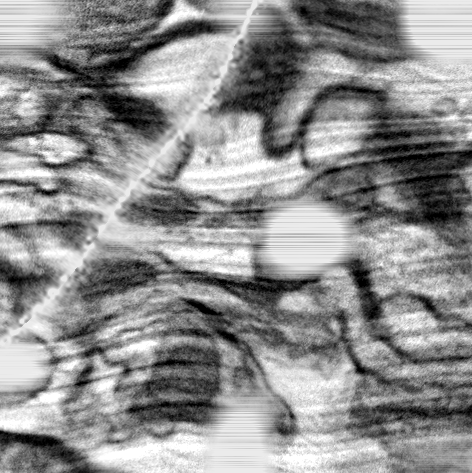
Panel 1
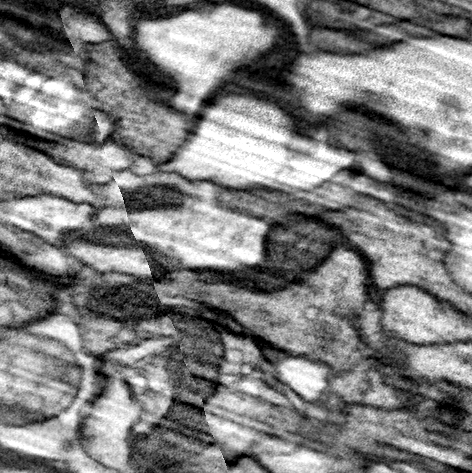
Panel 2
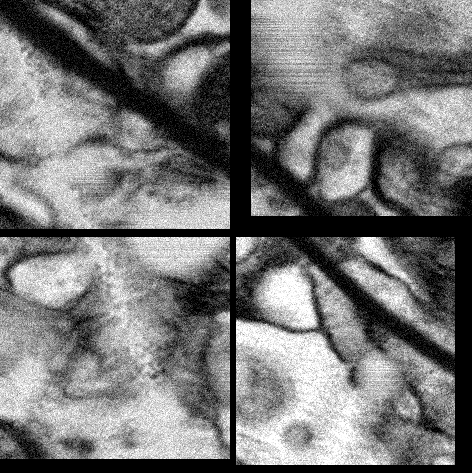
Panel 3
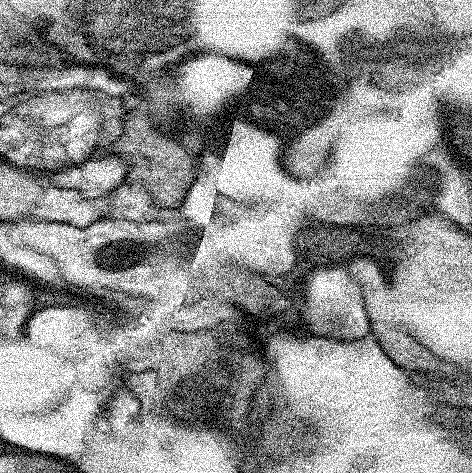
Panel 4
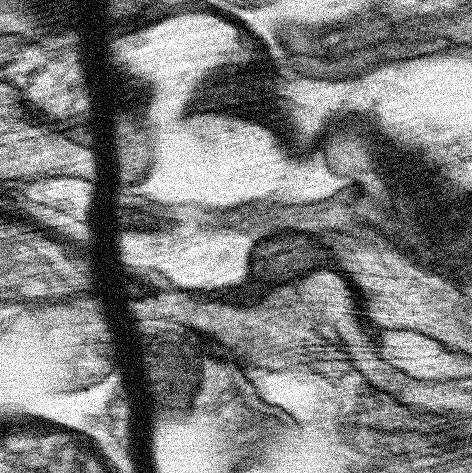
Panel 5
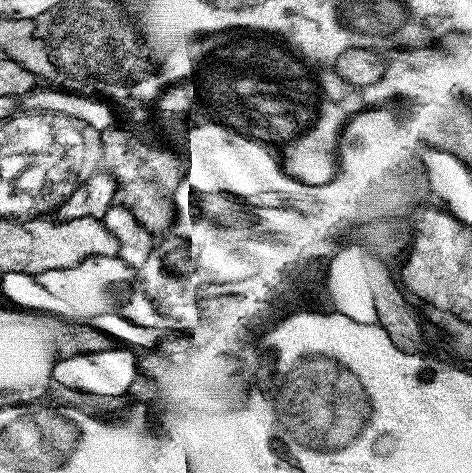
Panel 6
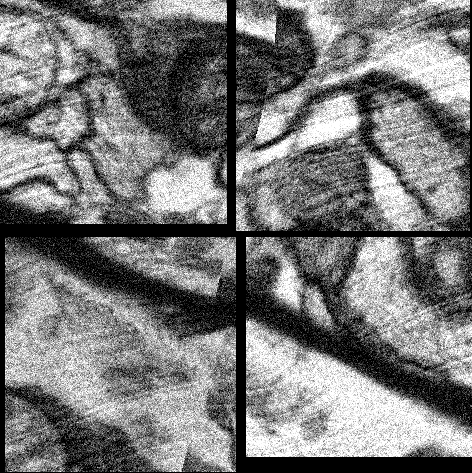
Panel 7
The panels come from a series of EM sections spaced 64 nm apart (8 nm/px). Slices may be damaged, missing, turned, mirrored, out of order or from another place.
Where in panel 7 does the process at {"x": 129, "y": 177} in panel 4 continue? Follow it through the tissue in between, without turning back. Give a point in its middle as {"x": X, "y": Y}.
{"x": 121, "y": 150}

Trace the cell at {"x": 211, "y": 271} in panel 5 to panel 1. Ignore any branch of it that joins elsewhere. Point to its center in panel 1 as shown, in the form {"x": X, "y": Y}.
{"x": 208, "y": 240}

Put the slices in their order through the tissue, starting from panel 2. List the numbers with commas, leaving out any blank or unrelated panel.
2, 5, 1, 4, 3, 6, 7

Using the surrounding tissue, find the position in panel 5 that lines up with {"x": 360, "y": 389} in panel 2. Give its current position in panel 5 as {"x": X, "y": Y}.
{"x": 355, "y": 412}

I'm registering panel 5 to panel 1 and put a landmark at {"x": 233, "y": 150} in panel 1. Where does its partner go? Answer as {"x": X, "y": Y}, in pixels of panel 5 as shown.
{"x": 229, "y": 151}

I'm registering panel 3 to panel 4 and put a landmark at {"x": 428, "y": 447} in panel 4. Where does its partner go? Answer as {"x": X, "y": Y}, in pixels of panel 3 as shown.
{"x": 350, "y": 451}

